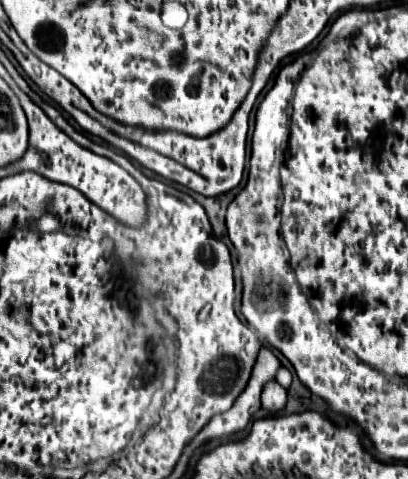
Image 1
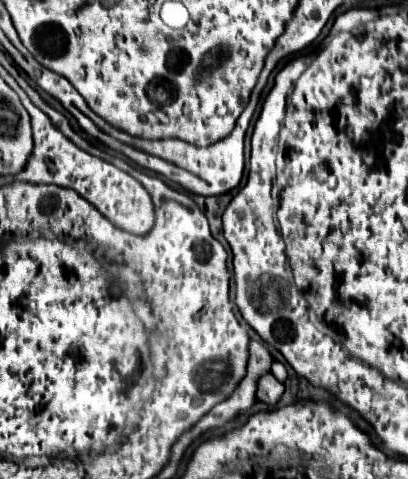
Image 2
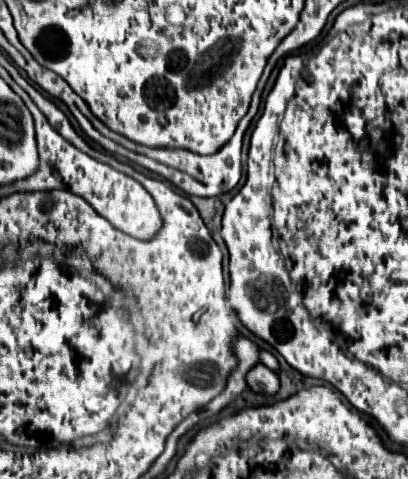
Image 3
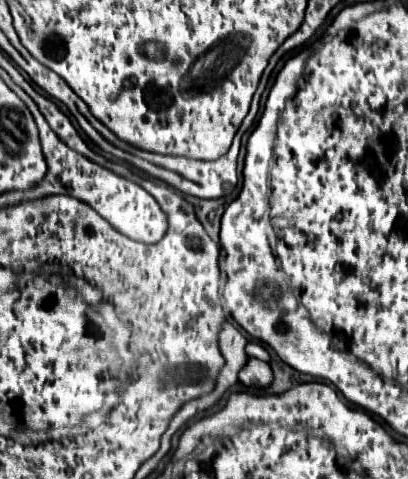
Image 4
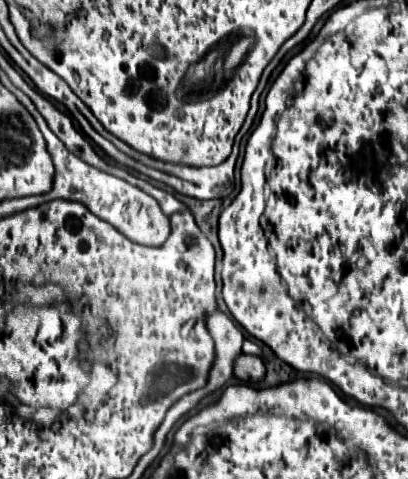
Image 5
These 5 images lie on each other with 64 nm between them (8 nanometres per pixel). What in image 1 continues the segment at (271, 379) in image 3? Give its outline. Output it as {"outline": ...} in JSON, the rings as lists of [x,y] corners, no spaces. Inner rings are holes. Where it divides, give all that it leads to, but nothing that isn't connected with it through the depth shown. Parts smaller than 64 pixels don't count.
{"outline":[[[270,380],[262,388],[262,406],[270,412],[282,410],[286,404],[286,388],[282,388],[276,380]]]}

